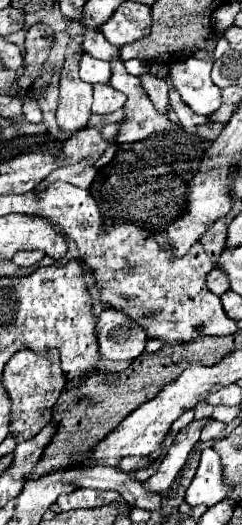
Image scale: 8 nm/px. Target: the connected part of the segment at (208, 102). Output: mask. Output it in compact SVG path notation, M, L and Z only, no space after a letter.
M187 58L171 66L171 82L183 102L197 114L209 116L221 106L221 90L211 82L203 60Z

